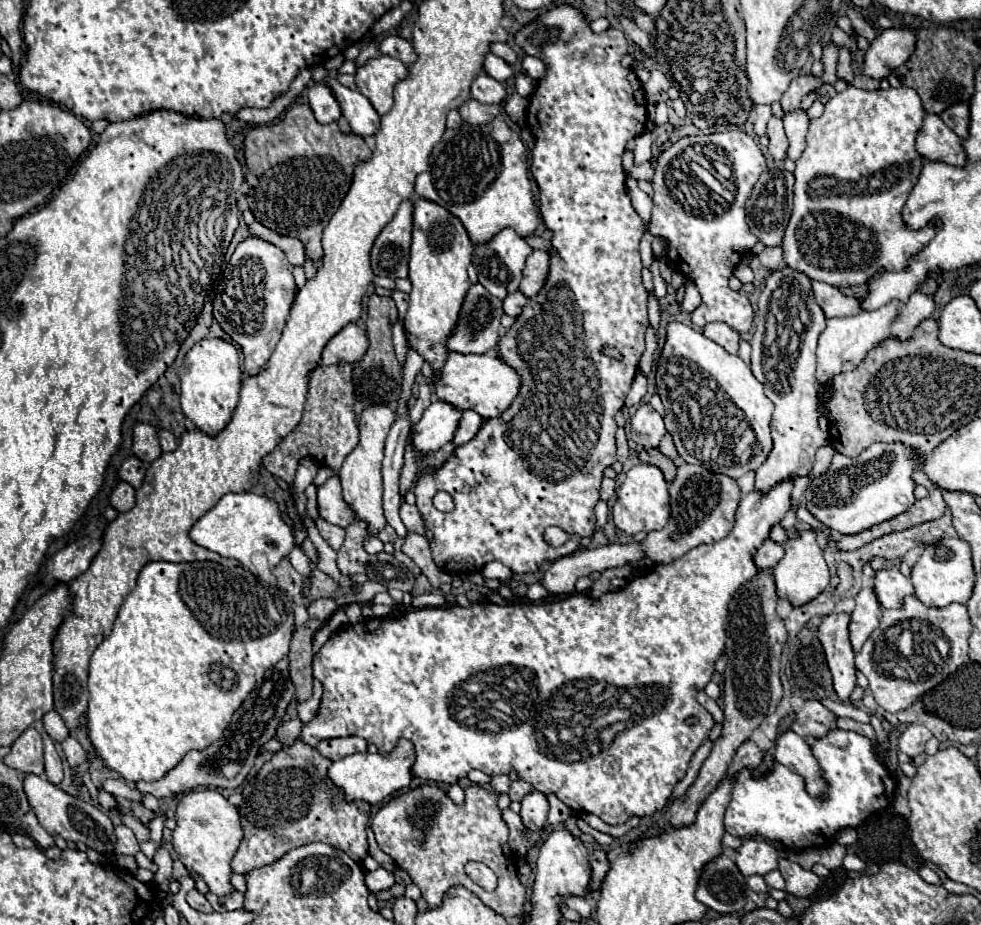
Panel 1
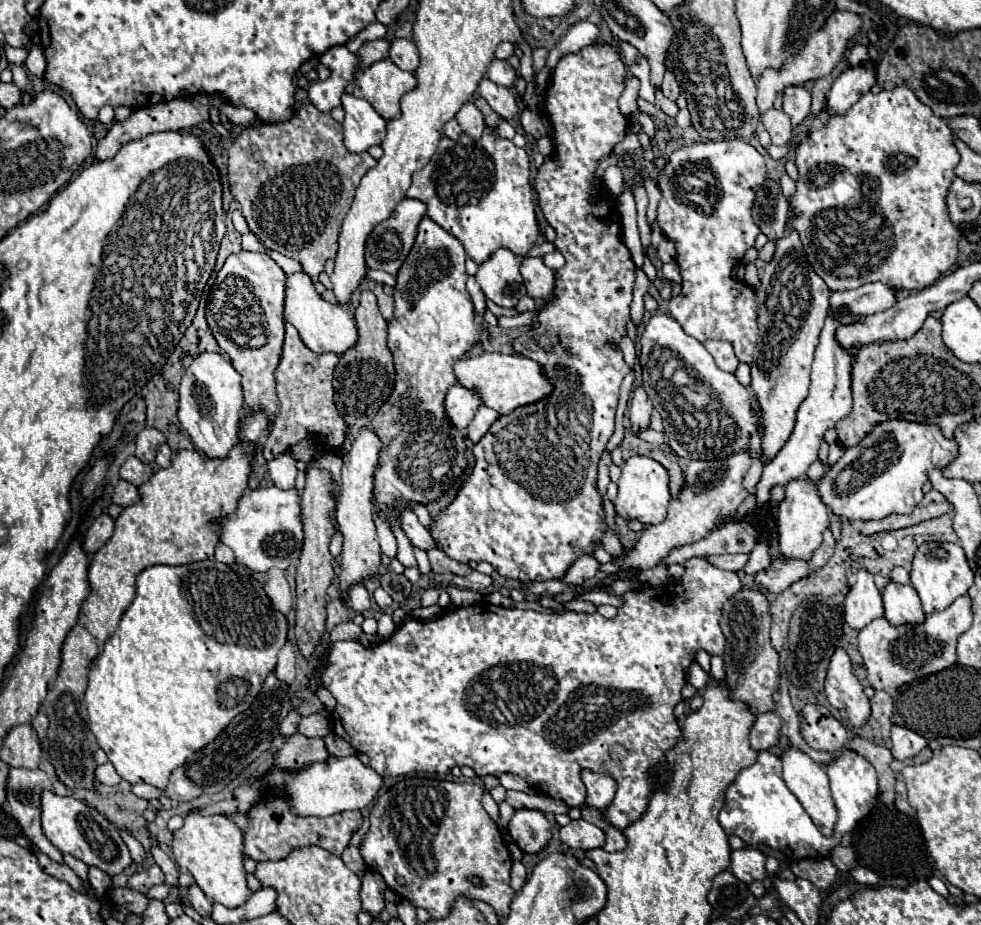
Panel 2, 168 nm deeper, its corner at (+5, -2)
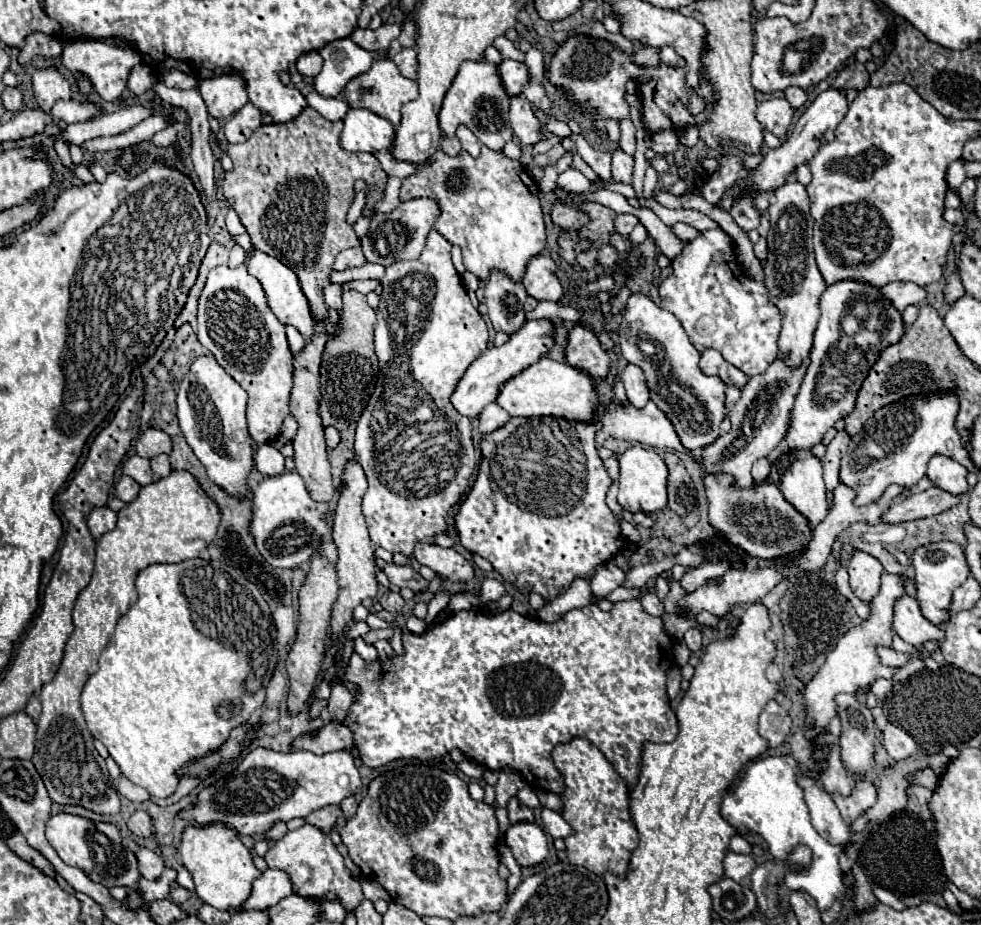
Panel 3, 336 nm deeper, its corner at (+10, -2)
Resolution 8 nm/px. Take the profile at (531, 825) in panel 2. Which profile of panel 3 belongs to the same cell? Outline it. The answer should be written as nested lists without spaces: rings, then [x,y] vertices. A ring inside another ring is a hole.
[[[536,822],[510,824],[506,830],[506,846],[520,866],[534,866],[548,858],[548,838]]]

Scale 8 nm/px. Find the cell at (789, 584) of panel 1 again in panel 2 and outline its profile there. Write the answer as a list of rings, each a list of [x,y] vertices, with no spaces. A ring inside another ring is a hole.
[[[795,478],[785,486],[785,498],[779,502],[779,546],[781,554],[791,558],[809,558],[823,542],[823,532],[829,526],[829,510],[821,502],[817,484],[809,478]]]

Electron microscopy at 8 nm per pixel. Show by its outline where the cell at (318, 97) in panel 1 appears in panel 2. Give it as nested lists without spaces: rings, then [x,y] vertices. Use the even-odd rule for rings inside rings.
[[[343,44],[343,46],[333,46],[325,54],[321,54],[319,62],[331,70],[331,76],[325,82],[311,84],[309,100],[321,112],[329,112],[331,108],[341,106],[341,94],[353,82],[361,58]]]

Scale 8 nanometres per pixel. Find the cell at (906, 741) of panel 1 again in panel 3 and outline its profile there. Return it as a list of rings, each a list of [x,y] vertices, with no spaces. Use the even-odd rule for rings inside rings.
[[[886,724],[882,734],[884,734],[884,748],[890,754],[890,758],[894,758],[894,760],[912,756],[918,750],[918,744],[914,742],[914,738],[898,726]]]

